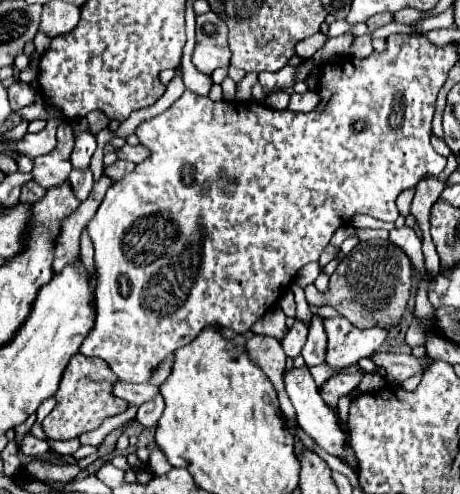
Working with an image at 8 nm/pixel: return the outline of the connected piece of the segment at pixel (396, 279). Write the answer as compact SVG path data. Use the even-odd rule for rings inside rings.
M361 241L343 261L339 261L329 281L329 291L314 291L314 285L304 288L310 305L335 307L355 327L387 325L395 327L409 301L411 293L411 263L407 255L391 241Z

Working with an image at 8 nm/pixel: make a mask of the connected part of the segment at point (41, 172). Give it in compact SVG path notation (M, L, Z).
M63 121L57 129L59 131L57 131L56 136L59 143L57 143L55 151L51 151L49 155L33 159L35 165L33 165L31 175L33 175L33 181L39 183L43 189L49 189L53 185L63 183L73 169L73 165L69 161L69 155L71 155L75 145L71 124Z

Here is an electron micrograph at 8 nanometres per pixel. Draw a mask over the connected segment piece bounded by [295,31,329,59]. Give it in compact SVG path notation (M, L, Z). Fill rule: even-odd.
M315 33L313 37L309 37L309 39L303 39L303 41L299 41L297 45L295 45L295 53L299 55L299 57L303 57L303 59L311 59L313 57L313 53L317 51L317 49L321 49L323 45L325 45L325 41L327 41L329 37L325 35L325 33Z

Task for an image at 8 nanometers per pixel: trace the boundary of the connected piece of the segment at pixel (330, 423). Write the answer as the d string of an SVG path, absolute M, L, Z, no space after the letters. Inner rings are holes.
M303 367L303 369L291 369L285 373L285 389L287 389L287 395L297 411L297 421L299 421L299 427L313 439L317 441L319 447L323 447L327 453L339 457L341 461L345 461L345 465L359 473L359 465L357 465L357 457L353 455L353 447L349 445L349 435L341 429L341 423L339 419L335 417L335 413L325 405L325 401L321 399L319 395L319 387L315 385L311 373L309 373L309 367Z

